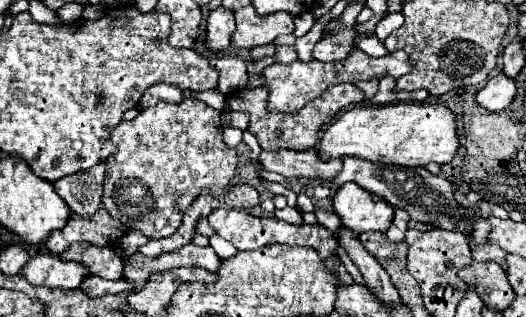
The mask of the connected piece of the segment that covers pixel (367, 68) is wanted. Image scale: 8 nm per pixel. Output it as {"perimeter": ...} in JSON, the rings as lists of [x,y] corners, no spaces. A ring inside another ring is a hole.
{"perimeter":[[[361,48],[351,50],[351,54],[345,60],[339,62],[319,62],[319,60],[311,60],[311,62],[301,62],[295,60],[293,64],[271,64],[261,72],[263,78],[263,86],[269,92],[267,98],[267,110],[275,110],[275,112],[299,112],[307,102],[319,98],[329,86],[335,84],[357,84],[361,80],[371,80],[371,78],[383,78],[383,76],[393,76],[393,78],[401,78],[403,74],[413,72],[413,64],[409,60],[409,54],[405,50],[395,50],[383,58],[371,58],[369,54],[365,54]]]}

